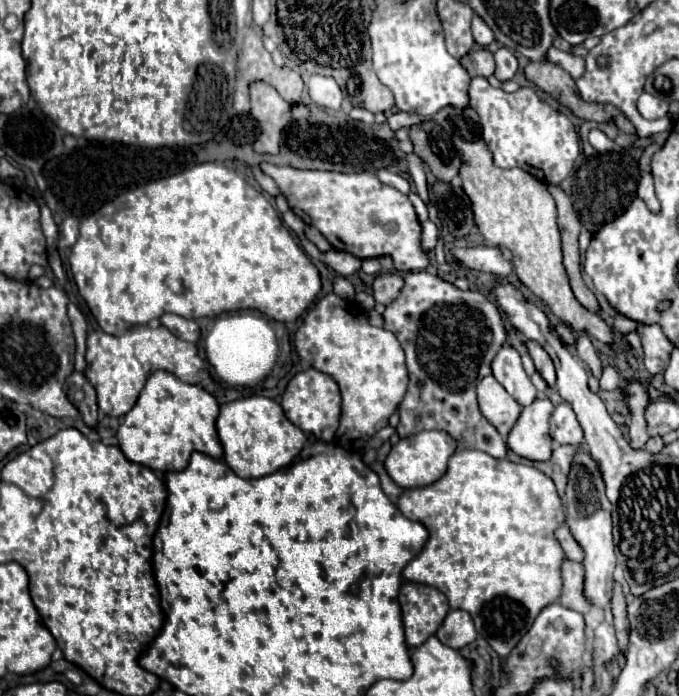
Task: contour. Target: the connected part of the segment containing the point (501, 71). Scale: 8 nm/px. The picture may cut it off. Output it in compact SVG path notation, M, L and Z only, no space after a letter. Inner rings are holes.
M498 47L494 51L494 61L496 61L496 73L494 73L494 77L498 81L508 81L508 79L514 77L514 73L518 69L518 61L516 61L516 57L514 57L514 53L510 49Z

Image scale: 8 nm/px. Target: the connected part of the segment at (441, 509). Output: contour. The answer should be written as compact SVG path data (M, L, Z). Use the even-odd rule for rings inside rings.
M458 449L438 481L426 487L406 489L396 505L408 519L420 521L430 533L424 549L404 567L402 575L412 583L426 583L442 591L448 597L450 609L468 611L478 635L506 661L536 615L560 597L560 563L564 561L564 553L554 539L554 529L564 523L564 513L552 479L528 465L494 459L476 449Z

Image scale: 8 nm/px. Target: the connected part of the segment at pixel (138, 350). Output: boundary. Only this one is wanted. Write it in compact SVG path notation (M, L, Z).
M134 325L122 335L94 331L92 335L88 335L86 345L88 345L86 351L88 367L84 375L98 393L100 411L104 411L110 417L122 417L134 407L144 387L144 381L156 369L164 369L176 375L178 379L182 379L184 383L192 383L192 385L208 377L208 369L200 359L196 345L178 339L166 327L152 329L148 325Z

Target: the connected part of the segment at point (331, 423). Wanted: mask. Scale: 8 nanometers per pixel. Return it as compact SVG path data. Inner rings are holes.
M306 369L292 377L286 385L286 391L282 395L282 409L286 419L300 427L304 433L312 433L322 441L332 441L332 429L338 429L340 419L340 389L330 375L316 369Z

